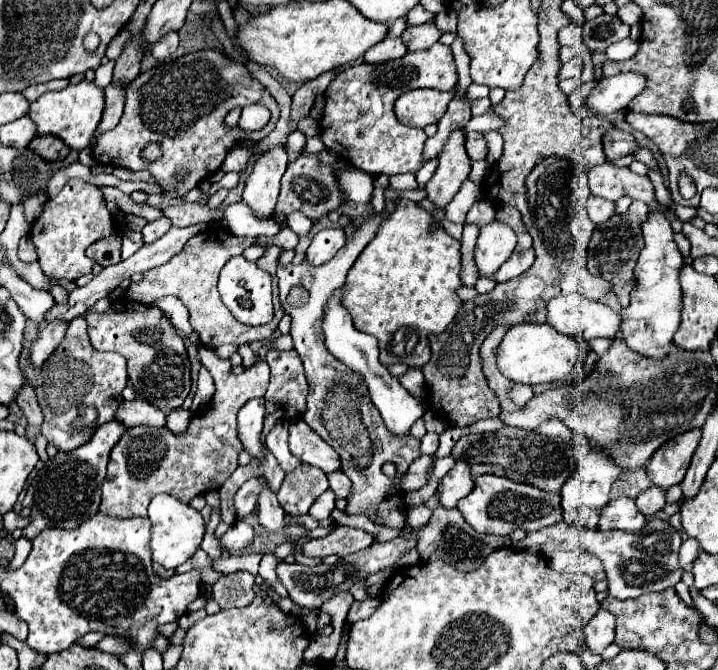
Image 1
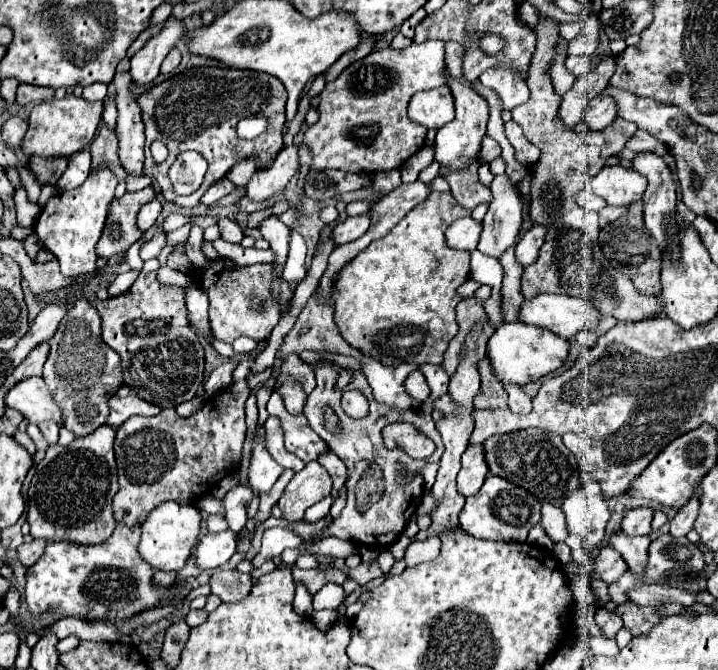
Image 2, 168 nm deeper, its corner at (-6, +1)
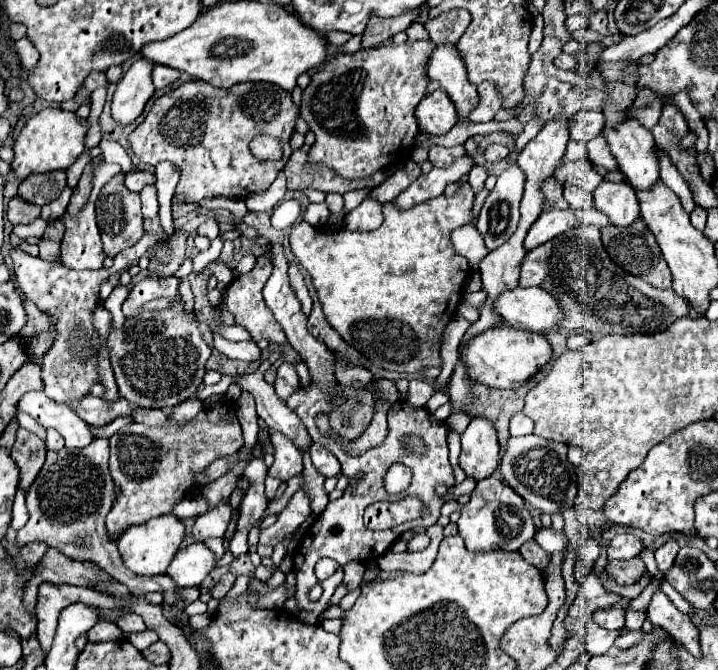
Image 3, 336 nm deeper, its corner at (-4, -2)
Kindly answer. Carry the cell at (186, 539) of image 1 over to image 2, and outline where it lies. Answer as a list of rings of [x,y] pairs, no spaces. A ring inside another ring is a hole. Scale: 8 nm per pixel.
[[[161,503],[155,507],[153,513],[141,523],[141,541],[139,541],[139,555],[159,571],[179,571],[187,563],[193,547],[197,545],[197,535],[201,529],[201,515],[193,505],[179,505],[179,503]]]

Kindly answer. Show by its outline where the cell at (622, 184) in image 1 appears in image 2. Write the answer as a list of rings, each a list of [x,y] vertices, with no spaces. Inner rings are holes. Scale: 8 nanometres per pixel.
[[[603,167],[591,181],[595,195],[603,197],[607,205],[629,207],[633,201],[639,201],[645,193],[645,179],[633,169],[625,167]]]

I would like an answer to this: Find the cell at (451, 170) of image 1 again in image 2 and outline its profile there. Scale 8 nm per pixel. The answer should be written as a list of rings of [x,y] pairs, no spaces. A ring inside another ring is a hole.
[[[445,69],[445,79],[447,79],[447,85],[451,87],[451,93],[455,97],[455,119],[447,125],[443,125],[439,131],[437,131],[437,137],[435,137],[435,159],[443,165],[443,167],[463,167],[469,159],[477,157],[479,153],[479,145],[481,145],[481,139],[485,137],[485,125],[487,125],[487,119],[489,119],[489,105],[487,101],[473,89],[473,85],[467,81],[467,79],[455,79],[449,75],[449,71]]]

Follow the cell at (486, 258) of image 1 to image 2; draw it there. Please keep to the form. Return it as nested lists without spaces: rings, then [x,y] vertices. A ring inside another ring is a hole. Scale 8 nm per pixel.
[[[507,175],[493,179],[491,195],[493,199],[483,219],[483,233],[477,249],[485,255],[499,257],[517,241],[523,203],[519,199],[515,183]]]

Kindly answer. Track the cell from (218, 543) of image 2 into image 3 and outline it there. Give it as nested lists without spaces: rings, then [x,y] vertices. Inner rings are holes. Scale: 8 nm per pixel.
[[[203,542],[189,544],[187,548],[179,550],[173,558],[167,574],[175,580],[177,586],[199,586],[213,570],[217,568],[217,556],[211,548]]]

